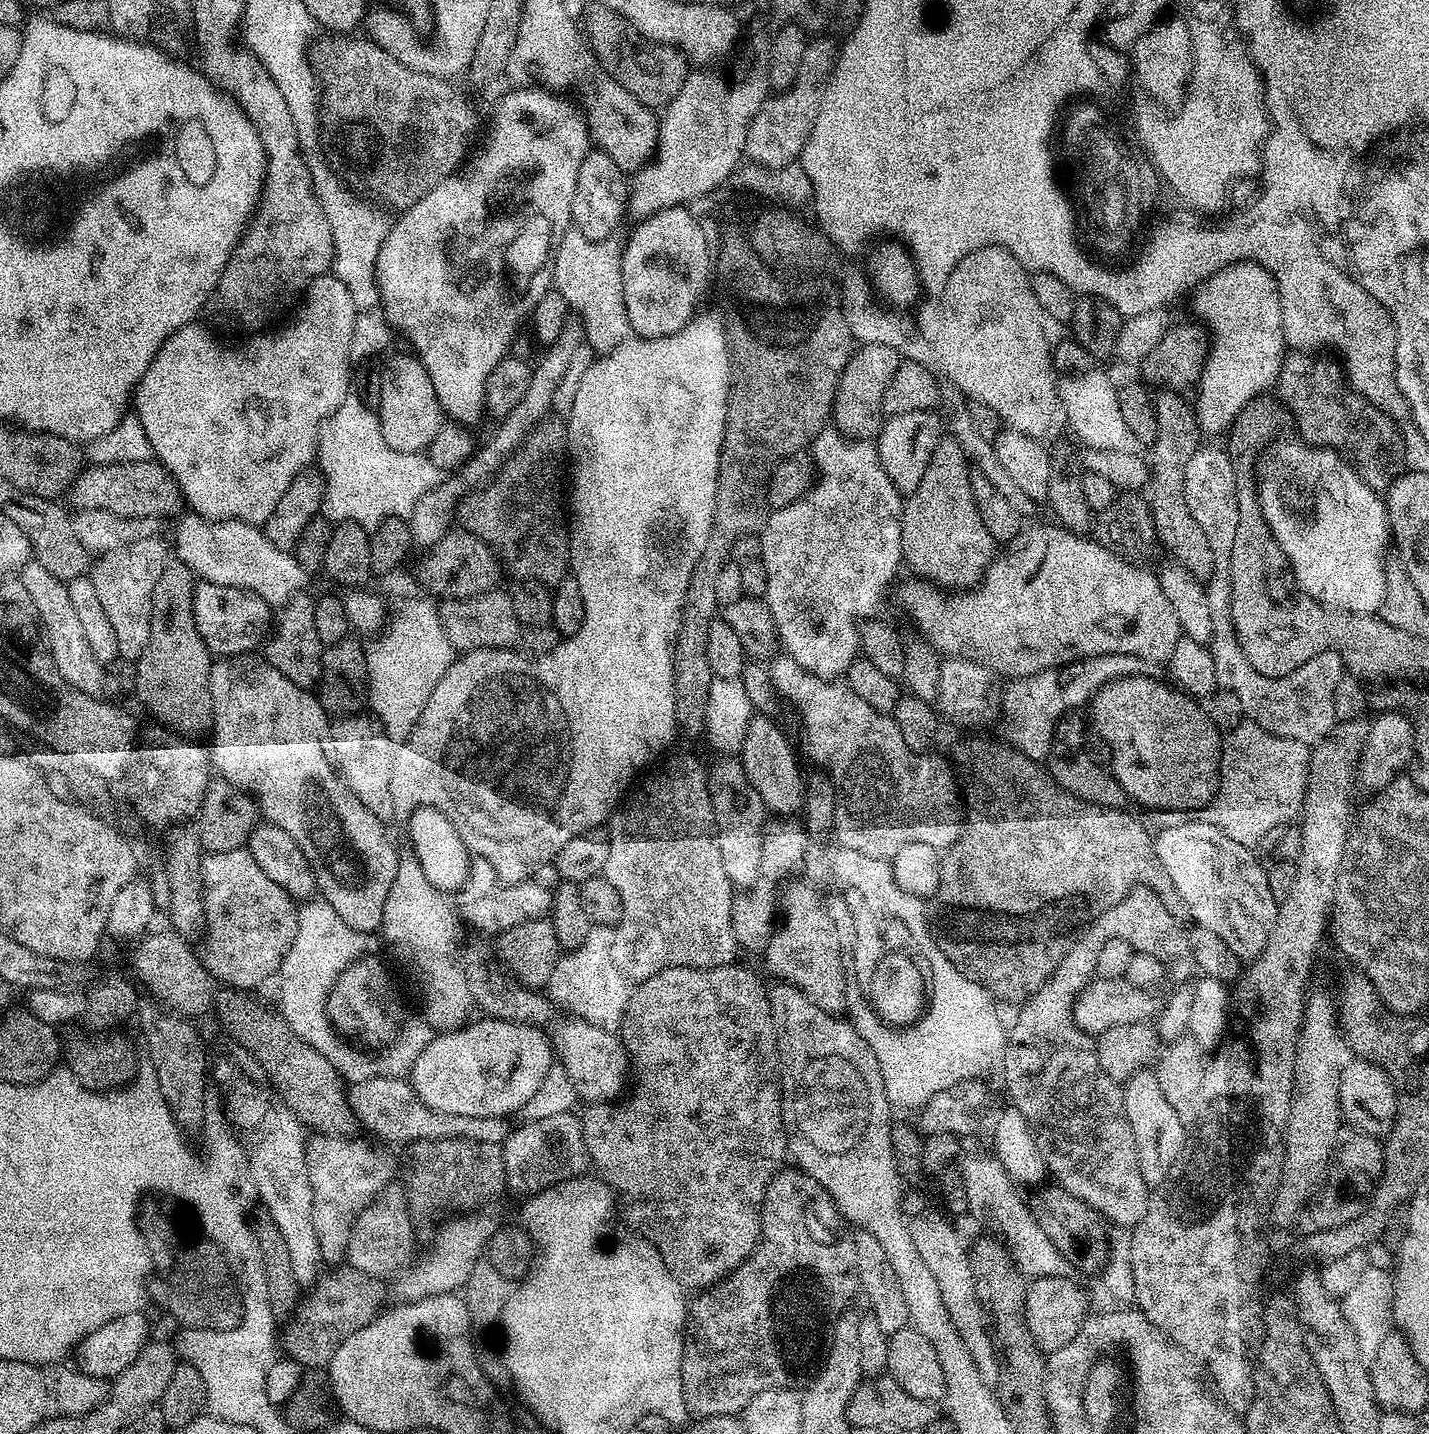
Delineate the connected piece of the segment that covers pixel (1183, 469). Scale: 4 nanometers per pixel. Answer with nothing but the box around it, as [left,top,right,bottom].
[1146,390,1216,582]

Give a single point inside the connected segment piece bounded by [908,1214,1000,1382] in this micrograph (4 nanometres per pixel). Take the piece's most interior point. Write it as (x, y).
(939, 1246)

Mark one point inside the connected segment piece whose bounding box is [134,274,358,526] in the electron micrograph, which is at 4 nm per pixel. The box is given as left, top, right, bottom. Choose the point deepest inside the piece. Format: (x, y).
(234, 424)

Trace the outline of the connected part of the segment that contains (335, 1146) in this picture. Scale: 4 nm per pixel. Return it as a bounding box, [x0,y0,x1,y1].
[306,1134,397,1266]

